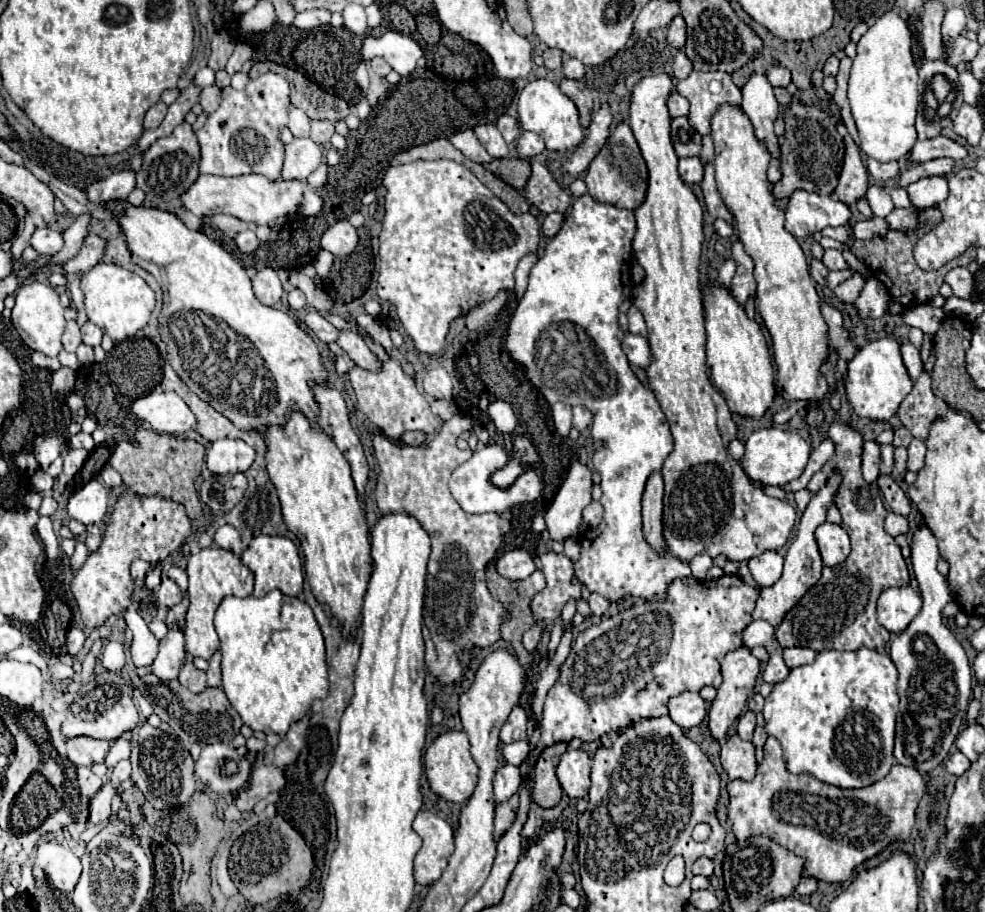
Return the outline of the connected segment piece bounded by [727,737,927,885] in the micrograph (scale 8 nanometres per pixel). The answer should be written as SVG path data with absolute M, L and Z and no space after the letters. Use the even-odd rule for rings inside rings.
M769 737L765 747L765 759L757 767L757 775L753 781L729 781L729 821L731 829L737 837L737 841L745 841L751 835L761 835L777 845L789 849L797 857L805 859L803 877L813 877L817 881L825 881L829 885L833 883L845 883L851 879L853 871L865 863L867 859L879 855L883 849L887 849L891 843L911 843L913 845L913 825L915 825L915 811L925 795L927 787L921 777L921 773L913 767L905 767L895 763L889 771L889 775L869 787L861 789L841 789L833 787L829 783L823 783L815 779L811 773L789 773L785 765L785 755L777 739Z

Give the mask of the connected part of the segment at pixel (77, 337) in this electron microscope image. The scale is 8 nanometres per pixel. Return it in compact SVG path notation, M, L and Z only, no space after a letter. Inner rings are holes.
M67 321L67 329L63 333L63 347L65 351L77 351L81 343L81 331L79 331L79 325L75 321Z

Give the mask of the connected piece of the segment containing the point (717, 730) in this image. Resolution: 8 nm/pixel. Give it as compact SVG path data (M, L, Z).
M739 647L739 649L735 649L735 651L731 651L723 657L723 663L721 663L723 683L717 689L717 697L715 697L715 701L711 703L711 709L709 709L709 729L711 729L711 735L715 739L719 739L719 741L725 739L731 723L745 709L747 699L753 695L753 687L755 687L755 681L759 677L759 669L761 669L761 661L751 653L749 647Z

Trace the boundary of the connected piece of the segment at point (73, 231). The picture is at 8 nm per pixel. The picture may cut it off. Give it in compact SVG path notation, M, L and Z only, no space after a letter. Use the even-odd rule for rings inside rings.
M79 215L65 231L63 231L63 237L65 237L65 245L61 249L61 253L55 253L51 259L53 259L53 265L59 265L61 261L67 261L69 257L75 257L77 255L77 249L81 247L81 241L87 237L87 227L89 227L89 215Z

